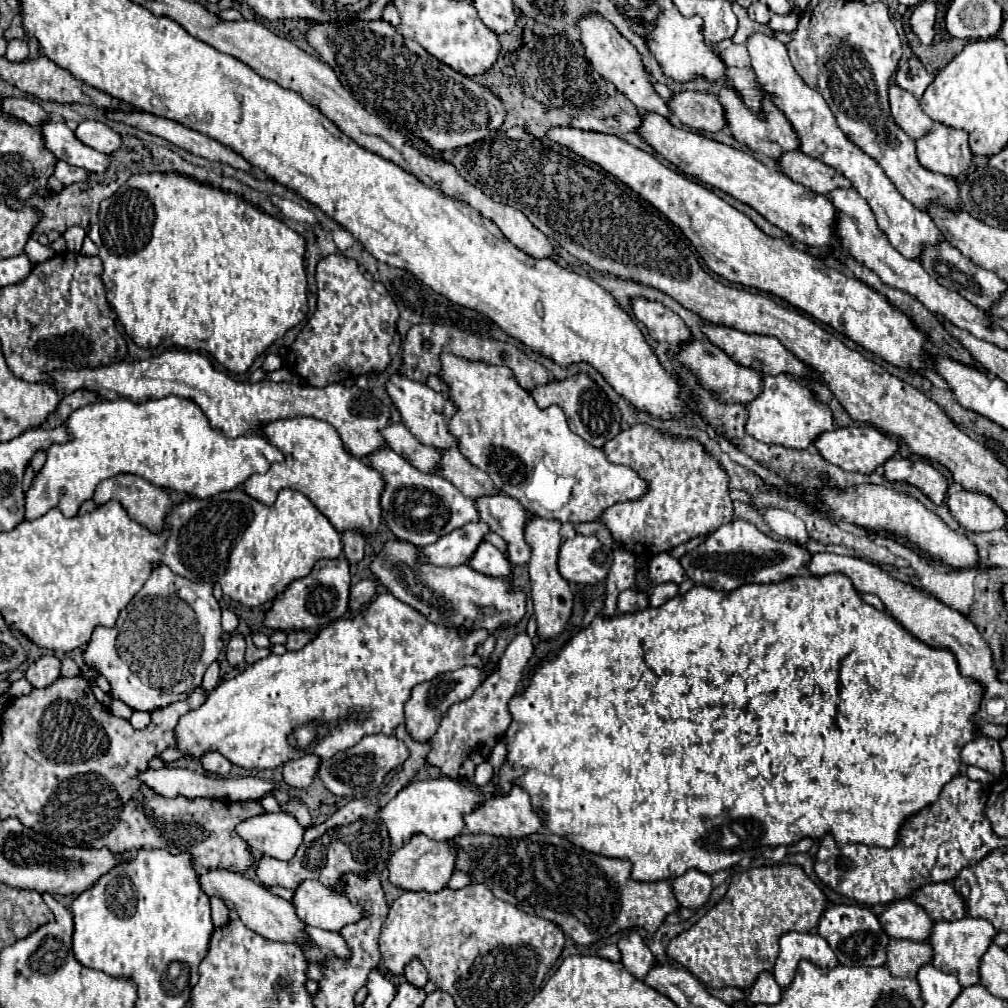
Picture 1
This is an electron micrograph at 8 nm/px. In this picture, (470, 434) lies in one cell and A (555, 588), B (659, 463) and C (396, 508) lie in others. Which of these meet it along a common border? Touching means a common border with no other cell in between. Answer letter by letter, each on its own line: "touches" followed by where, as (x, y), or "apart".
A: touches (547, 518)
B: touches (634, 471)
C: apart

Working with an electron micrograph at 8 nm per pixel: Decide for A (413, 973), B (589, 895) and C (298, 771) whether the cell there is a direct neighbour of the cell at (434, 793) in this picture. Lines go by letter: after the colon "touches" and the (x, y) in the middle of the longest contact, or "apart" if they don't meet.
A: apart
B: touches (455, 835)
C: apart

